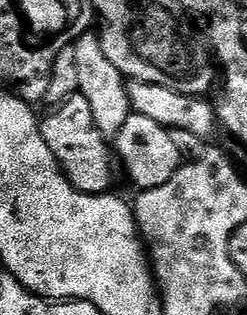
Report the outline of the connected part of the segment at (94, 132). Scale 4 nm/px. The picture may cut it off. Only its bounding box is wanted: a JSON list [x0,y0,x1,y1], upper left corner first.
[40,92,118,195]

